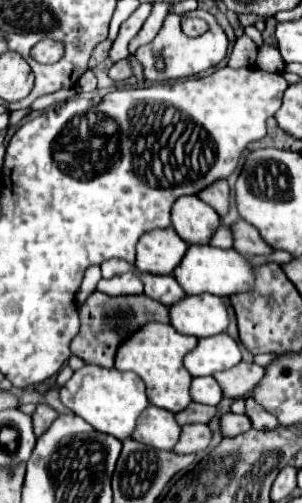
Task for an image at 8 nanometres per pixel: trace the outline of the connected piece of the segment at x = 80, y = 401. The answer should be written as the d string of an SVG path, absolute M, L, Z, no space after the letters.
M84 365L82 369L74 371L70 381L60 389L62 403L88 421L96 431L114 435L116 439L124 441L130 439L138 417L150 405L144 389L144 381L136 373L122 373L118 369L102 369L98 365Z

